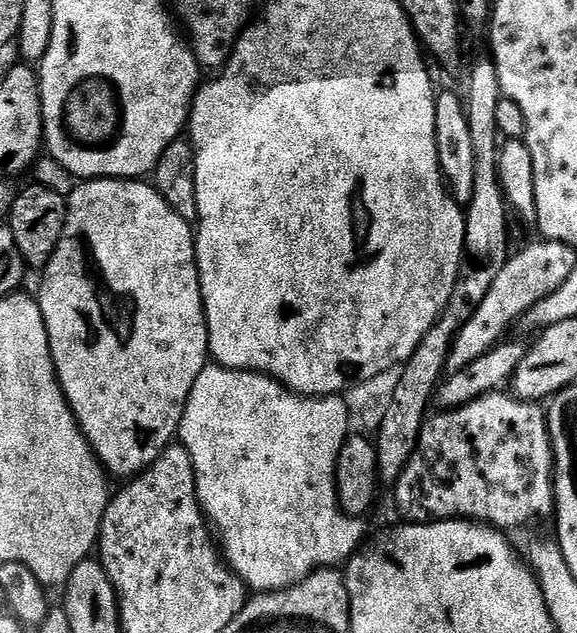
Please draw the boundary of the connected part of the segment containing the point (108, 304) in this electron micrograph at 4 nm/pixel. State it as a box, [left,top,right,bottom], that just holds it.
[38,179,210,479]

